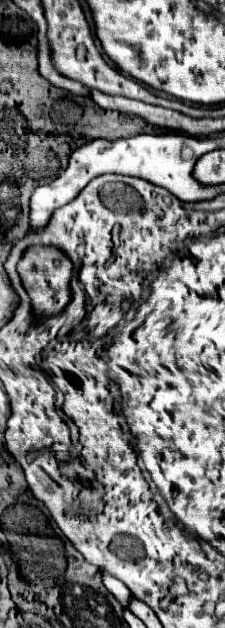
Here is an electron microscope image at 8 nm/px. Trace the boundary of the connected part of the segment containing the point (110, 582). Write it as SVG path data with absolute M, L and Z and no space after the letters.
M102 572L102 576L104 576L104 586L116 596L116 600L126 608L128 606L128 600L130 600L130 590L118 580L118 578L114 578L114 576L110 576L110 574L106 574L106 572Z

